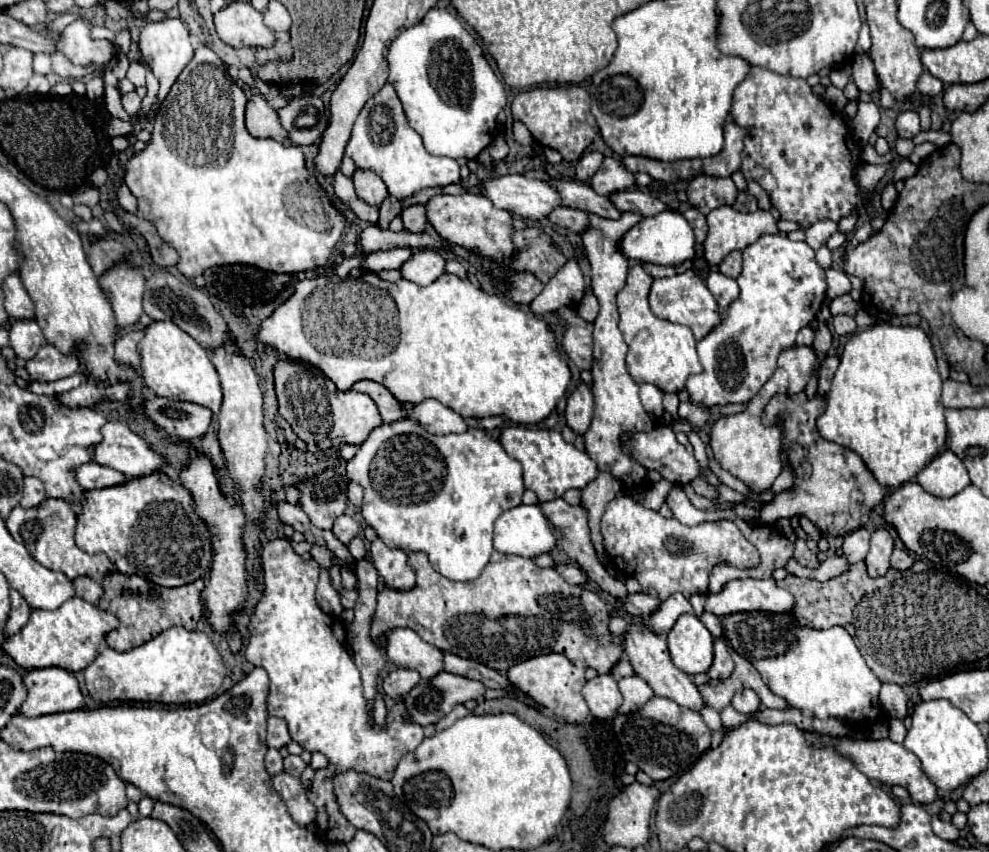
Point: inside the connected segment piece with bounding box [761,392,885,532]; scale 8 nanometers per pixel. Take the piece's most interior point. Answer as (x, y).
(827, 475)

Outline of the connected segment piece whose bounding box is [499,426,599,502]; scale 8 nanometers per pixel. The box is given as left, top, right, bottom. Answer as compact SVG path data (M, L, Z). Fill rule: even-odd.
M507 426L501 430L499 442L503 444L505 452L521 462L523 466L523 480L525 488L533 490L539 502L555 500L571 488L585 488L591 480L599 476L597 464L573 444L565 442L557 430L531 430L523 426Z

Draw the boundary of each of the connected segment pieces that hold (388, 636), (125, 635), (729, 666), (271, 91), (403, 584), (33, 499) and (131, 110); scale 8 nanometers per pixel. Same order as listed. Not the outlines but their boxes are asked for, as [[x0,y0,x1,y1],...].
[[383,628,443,680],[99,572,203,652],[707,638,733,680],[255,77,289,110],[369,538,415,590],[21,478,47,508],[121,92,141,114]]

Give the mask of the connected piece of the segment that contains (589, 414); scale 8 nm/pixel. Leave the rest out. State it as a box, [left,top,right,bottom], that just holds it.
[565,382,593,434]

